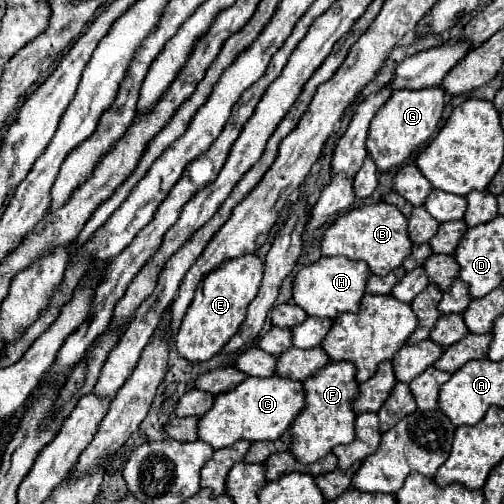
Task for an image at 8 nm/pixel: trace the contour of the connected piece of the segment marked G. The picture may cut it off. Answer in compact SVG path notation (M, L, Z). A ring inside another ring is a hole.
M439 86L425 90L399 90L385 102L385 106L371 120L369 136L365 142L367 152L377 164L377 170L381 174L401 166L413 152L419 152L431 140L441 120L443 106L445 106L445 92Z

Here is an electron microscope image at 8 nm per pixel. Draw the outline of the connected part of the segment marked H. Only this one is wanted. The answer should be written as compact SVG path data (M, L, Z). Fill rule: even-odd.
M329 256L321 258L305 268L301 268L293 282L293 302L301 306L309 316L319 318L337 318L343 312L359 312L361 298L365 296L367 280L371 272L365 262L349 260L345 256Z

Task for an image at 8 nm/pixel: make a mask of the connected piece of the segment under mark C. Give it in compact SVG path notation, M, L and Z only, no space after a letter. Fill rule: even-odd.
M281 376L273 378L247 378L229 392L215 398L213 408L199 420L199 438L211 444L215 450L227 448L237 440L277 440L289 432L291 422L305 408L303 382L287 380Z

